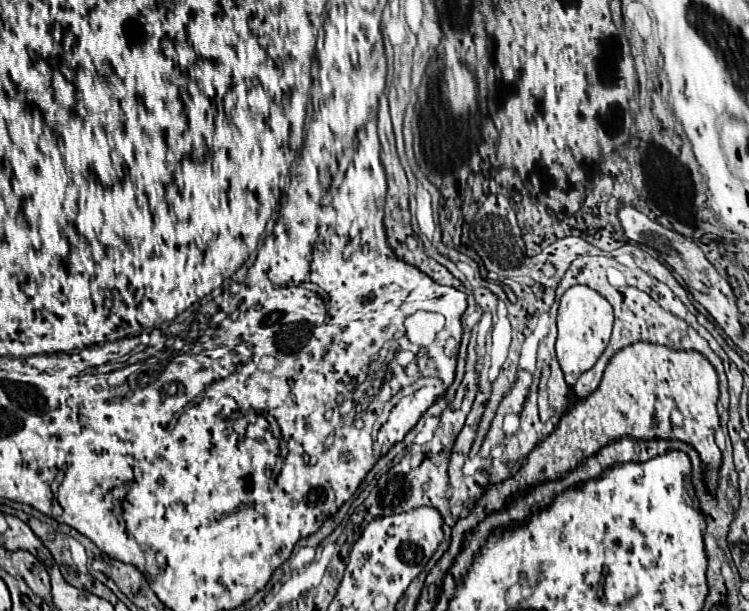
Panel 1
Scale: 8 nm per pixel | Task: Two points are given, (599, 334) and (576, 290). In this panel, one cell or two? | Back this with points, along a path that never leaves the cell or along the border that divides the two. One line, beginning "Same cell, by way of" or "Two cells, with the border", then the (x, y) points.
Same cell, by way of (595, 317)

